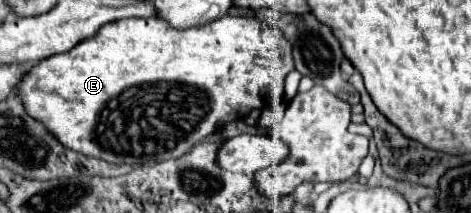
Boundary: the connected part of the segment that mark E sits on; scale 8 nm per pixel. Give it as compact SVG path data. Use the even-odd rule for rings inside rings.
M223 16L219 20L205 24L205 26L189 28L189 30L175 30L169 24L161 22L159 18L125 18L125 20L115 20L115 22L101 26L91 38L81 40L81 44L73 46L73 50L69 50L69 52L55 54L55 56L49 56L45 60L37 62L19 80L17 90L19 90L21 102L25 106L25 112L29 116L33 116L37 122L41 122L63 146L69 146L69 150L75 150L85 156L95 156L95 158L101 158L111 164L157 164L161 160L179 158L181 154L189 152L207 134L221 130L223 124L239 118L239 114L243 118L253 108L265 108L269 104L269 88L271 88L271 82L277 78L277 72L281 72L281 92L283 92L283 80L291 70L293 70L291 46L289 46L289 42L285 42L285 36L281 34L281 30L261 24L255 18Z

